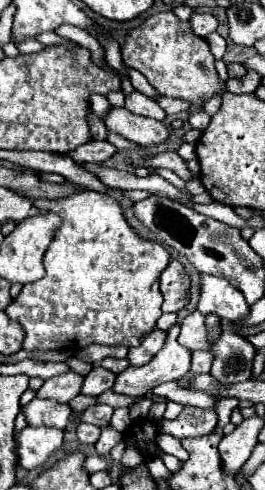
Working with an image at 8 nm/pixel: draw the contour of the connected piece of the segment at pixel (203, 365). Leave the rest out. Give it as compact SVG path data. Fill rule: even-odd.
M194 351L192 357L194 357L194 361L192 361L190 371L188 371L182 379L176 381L180 387L188 387L188 381L190 381L194 375L200 375L200 373L208 373L208 371L210 371L212 351Z

